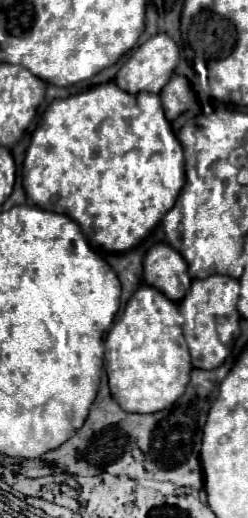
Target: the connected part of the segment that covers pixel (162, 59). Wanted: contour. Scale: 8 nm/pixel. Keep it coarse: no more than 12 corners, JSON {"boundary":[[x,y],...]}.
{"boundary":[[167,34],[137,46],[115,76],[129,92],[159,94],[179,62]]}

